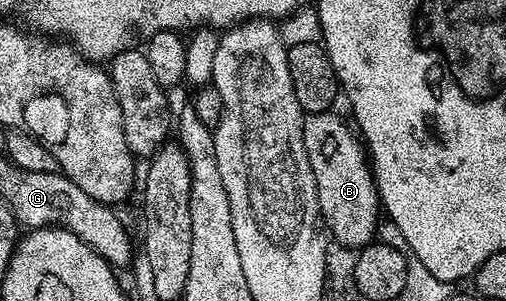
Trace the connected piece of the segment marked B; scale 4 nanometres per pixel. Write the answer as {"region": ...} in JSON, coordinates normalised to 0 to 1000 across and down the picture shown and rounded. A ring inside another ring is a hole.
{"region":[[[626,369],[609,379],[599,402],[599,478],[607,498],[611,548],[619,561],[619,588],[626,615],[630,708],[652,791],[660,804],[664,794],[678,821],[715,827],[743,791],[741,764],[749,754],[749,714],[753,728],[753,678],[749,628],[741,585],[733,575],[729,518],[719,478],[713,472],[711,452],[692,419],[688,422],[662,385],[662,375]]]}

